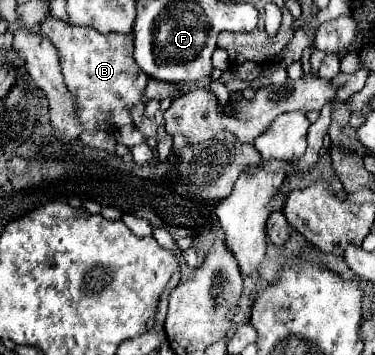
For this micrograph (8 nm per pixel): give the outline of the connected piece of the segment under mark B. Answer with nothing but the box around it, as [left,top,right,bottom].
[40,17,148,131]

